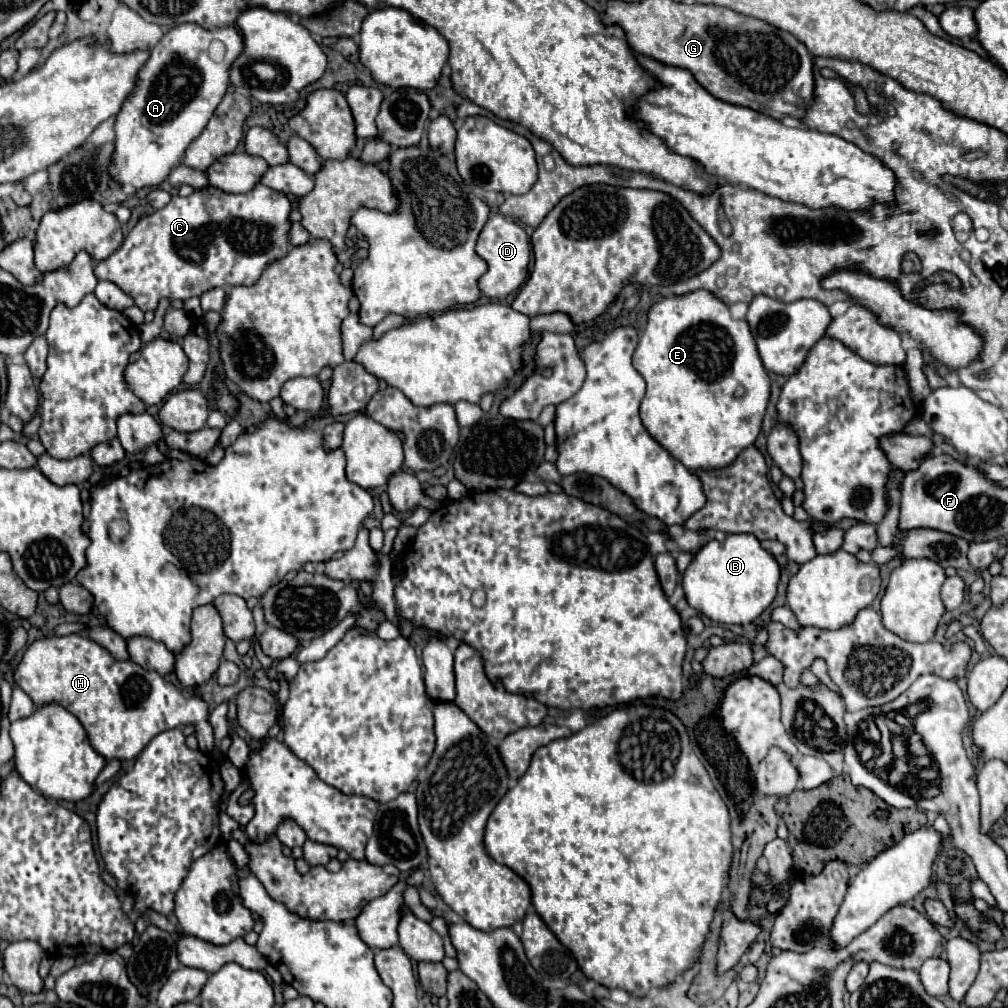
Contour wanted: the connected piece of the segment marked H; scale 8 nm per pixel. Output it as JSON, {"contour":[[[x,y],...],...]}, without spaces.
{"contour":[[[86,635],[42,637],[22,655],[14,671],[16,685],[36,707],[58,703],[78,717],[92,747],[104,759],[134,759],[156,733],[192,725],[200,751],[214,749],[214,731],[208,721],[208,703],[198,695],[184,695],[158,673],[142,669],[132,661],[116,661],[102,645]]]}

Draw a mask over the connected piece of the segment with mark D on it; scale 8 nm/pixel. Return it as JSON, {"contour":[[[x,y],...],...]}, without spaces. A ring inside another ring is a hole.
{"contour":[[[496,213],[492,215],[476,245],[476,253],[488,263],[488,271],[480,277],[480,291],[490,299],[504,299],[510,293],[516,293],[522,283],[528,279],[528,263],[530,263],[530,241],[526,231],[514,223],[512,219]]]}

